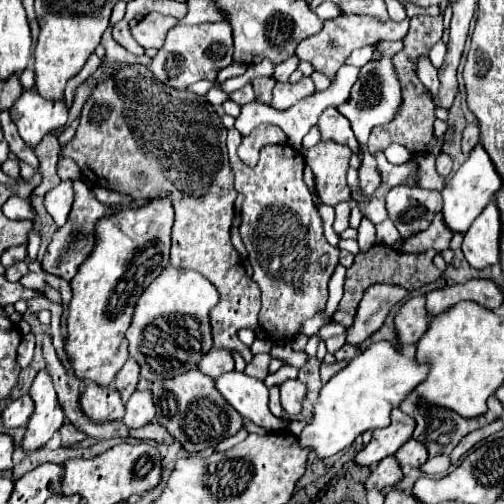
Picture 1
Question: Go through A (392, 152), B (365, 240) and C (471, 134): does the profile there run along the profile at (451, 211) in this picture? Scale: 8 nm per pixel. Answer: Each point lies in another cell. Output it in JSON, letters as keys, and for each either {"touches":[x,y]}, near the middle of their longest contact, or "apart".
{"A":"apart","B":"apart","C":{"touches":[473,148]}}

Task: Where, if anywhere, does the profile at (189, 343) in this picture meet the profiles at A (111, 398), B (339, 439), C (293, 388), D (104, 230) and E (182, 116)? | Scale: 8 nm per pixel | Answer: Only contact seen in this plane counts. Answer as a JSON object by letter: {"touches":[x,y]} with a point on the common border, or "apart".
{"A":"apart","B":"apart","C":"apart","D":{"touches":[134,307]},"E":{"touches":[214,288]}}

